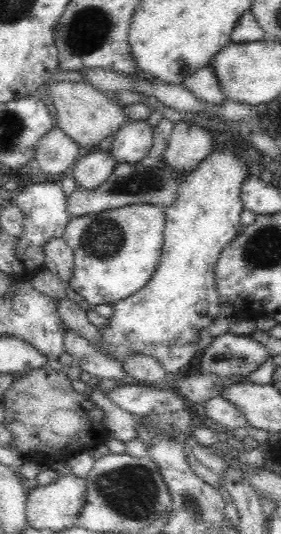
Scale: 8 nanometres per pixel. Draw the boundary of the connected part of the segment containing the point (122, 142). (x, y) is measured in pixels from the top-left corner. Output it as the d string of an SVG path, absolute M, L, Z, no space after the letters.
M145 120L125 123L114 136L110 153L118 163L137 163L148 155L154 141L153 127Z

